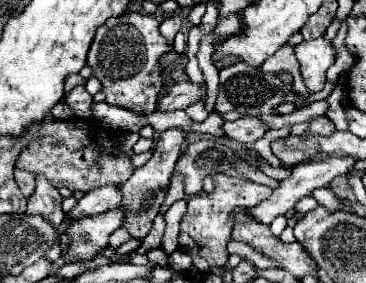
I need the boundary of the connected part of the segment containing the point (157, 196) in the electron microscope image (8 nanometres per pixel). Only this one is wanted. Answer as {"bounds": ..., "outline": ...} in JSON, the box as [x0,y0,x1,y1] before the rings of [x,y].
{"bounds":[120,128,186,240],"outline":[[[170,128],[166,132],[162,132],[156,140],[156,146],[154,146],[154,156],[142,166],[142,168],[136,168],[134,174],[120,186],[120,194],[122,194],[122,212],[124,212],[124,222],[122,222],[122,228],[126,228],[130,232],[132,238],[136,240],[142,240],[148,230],[152,228],[152,222],[164,202],[164,196],[168,192],[168,184],[170,184],[170,176],[174,172],[174,164],[180,156],[180,146],[184,142],[186,134],[178,128]]]}

